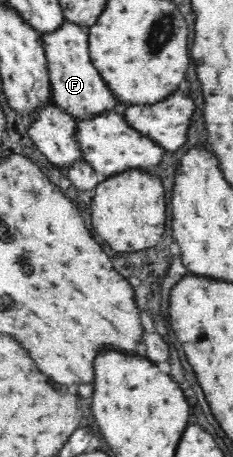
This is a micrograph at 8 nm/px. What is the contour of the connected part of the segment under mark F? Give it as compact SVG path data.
M63 17L58 27L51 28L41 34L45 51L48 86L50 86L51 101L64 108L73 117L96 115L106 107L116 107L114 99L110 99L110 91L102 77L88 63L88 31L82 29L74 20Z

